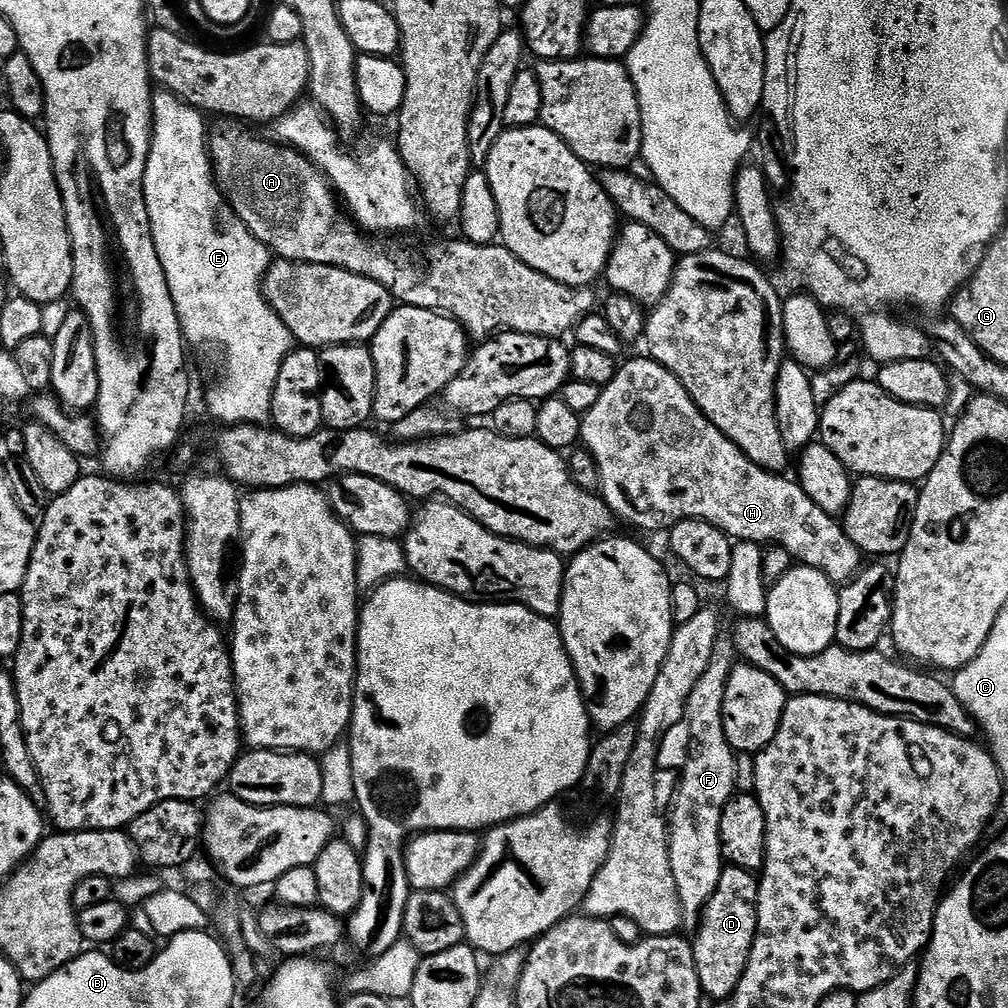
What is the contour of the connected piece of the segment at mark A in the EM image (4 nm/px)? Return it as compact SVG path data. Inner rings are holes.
M220 118L214 123L216 124L211 127L208 141L215 177L231 195L230 204L237 214L235 217L248 228L252 236L267 245L275 257L298 264L334 265L359 276L370 275L376 264L386 266L394 274L398 272L391 251L380 250L376 245L370 244L361 231L336 232L338 202L334 190L328 178L303 153L296 149L287 151L280 144L271 146L254 136L241 121Z

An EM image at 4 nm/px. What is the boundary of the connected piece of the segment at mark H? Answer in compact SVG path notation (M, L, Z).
M651 358L628 360L625 364L623 361L617 367L616 377L601 387L598 402L594 402L592 409L583 413L580 422L580 440L583 447L592 453L592 459L596 461L596 469L600 472L599 495L604 497L613 514L619 519L621 516L622 519L629 520L636 528L656 532L659 528L671 529L672 525L677 524L679 520L705 520L706 523L713 524L718 530L725 532L733 541L761 546L773 544L790 550L793 561L799 562L805 568L816 568L819 572L824 572L829 580L837 586L847 584L862 567L861 550L858 546L854 546L854 542L850 542L850 538L844 533L841 521L837 517L826 514L826 510L818 507L802 491L795 479L783 480L785 478L783 475L768 472L765 468L760 468L754 462L750 462L750 458L746 458L746 454L742 454L742 450L738 450L738 446L734 446L734 442L730 442L730 438L726 438L726 434L722 434L722 430L718 430L718 426L710 423L702 414L702 410L698 410L698 406L690 398L690 394L684 389L680 379L674 374L670 374L670 370L662 367L657 360Z

